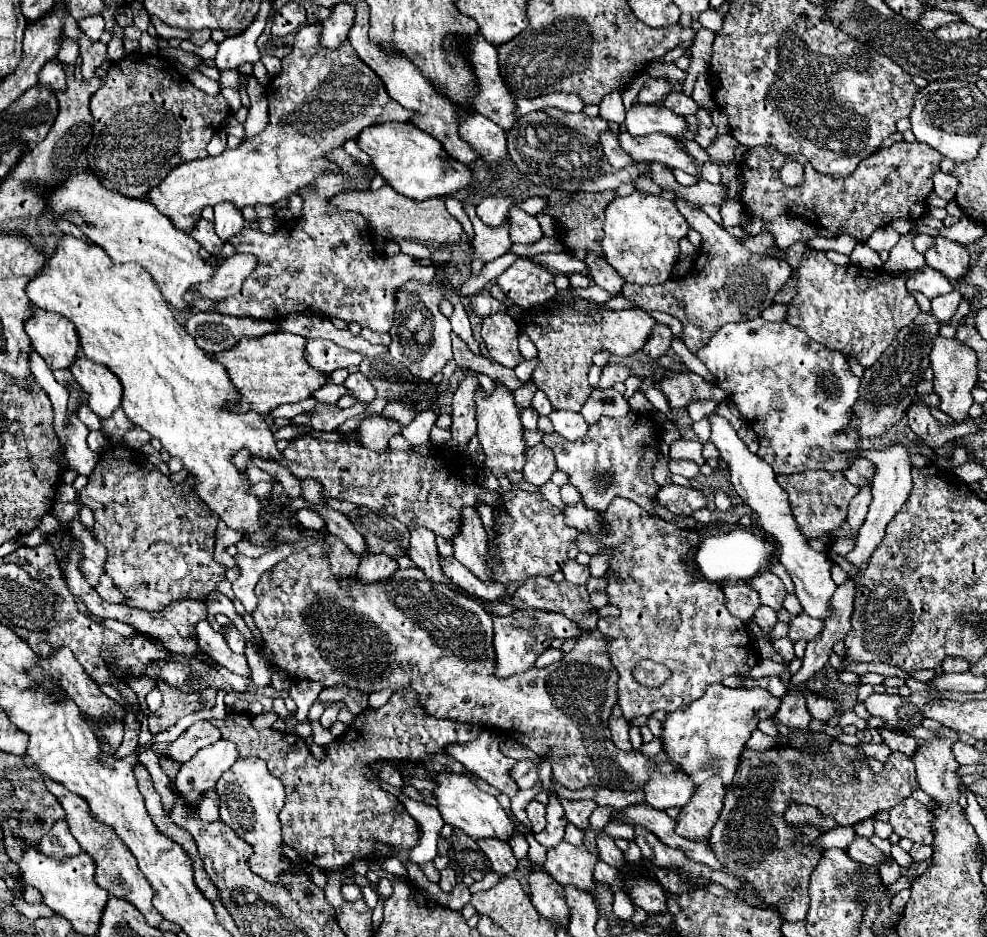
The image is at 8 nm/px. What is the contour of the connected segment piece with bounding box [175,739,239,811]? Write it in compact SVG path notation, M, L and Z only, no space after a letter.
M217 741L209 747L203 747L199 749L199 753L195 753L193 759L189 759L185 765L181 765L179 773L175 775L175 789L177 793L181 795L181 799L185 801L185 805L193 811L197 811L201 799L209 793L209 791L215 791L215 785L219 781L219 777L231 769L231 765L239 759L239 753L235 749L235 745L231 745L231 741Z

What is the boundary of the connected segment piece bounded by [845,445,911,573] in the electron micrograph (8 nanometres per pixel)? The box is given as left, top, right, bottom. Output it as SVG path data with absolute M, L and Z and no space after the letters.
M893 445L893 447L885 449L885 451L861 450L860 456L869 457L875 463L875 467L877 467L875 481L873 481L873 487L871 487L873 501L871 501L867 519L863 523L863 529L857 535L855 547L845 557L847 561L857 567L859 573L863 573L867 568L871 553L879 547L879 543L881 543L881 539L885 535L887 523L895 517L895 513L903 507L903 503L907 501L907 497L911 493L911 463L909 463L909 453L907 453L907 449L903 445Z

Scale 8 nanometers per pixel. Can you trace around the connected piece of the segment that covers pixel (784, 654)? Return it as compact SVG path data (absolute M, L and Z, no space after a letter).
M783 637L783 639L773 641L773 647L775 647L775 651L781 655L783 663L789 663L789 661L795 657L795 653L793 653L793 643L791 643L791 641L787 641L785 637Z

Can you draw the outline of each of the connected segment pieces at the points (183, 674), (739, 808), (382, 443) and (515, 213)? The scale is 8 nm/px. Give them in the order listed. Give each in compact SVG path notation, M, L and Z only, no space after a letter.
M169 661L163 665L161 669L161 677L165 683L173 685L173 687L181 687L183 681L187 677L191 677L191 671L189 671L189 665L181 665L181 663L175 663L175 661Z
M833 741L825 753L807 753L793 745L777 745L769 751L743 749L739 755L739 769L733 783L727 787L723 809L717 823L711 829L709 841L715 857L725 865L725 871L703 869L703 865L691 865L677 849L663 845L651 831L633 827L635 843L645 859L657 867L681 869L691 877L705 877L711 883L723 885L727 891L735 889L737 881L749 883L769 905L777 905L785 921L803 921L807 915L807 881L811 869L819 863L821 849L815 839L825 829L815 825L793 825L783 819L783 813L791 803L811 805L821 815L831 817L837 825L857 825L875 817L881 811L893 809L899 801L911 797L919 789L915 779L915 765L903 753L891 753L883 763L881 773L873 773L867 759L859 755L853 745Z
M371 415L359 425L359 441L365 443L371 451L387 451L389 449L389 439L397 433L401 433L403 425L397 423L395 419L381 417L381 415Z
M517 205L511 207L509 219L511 219L511 239L513 239L513 243L533 245L543 237L543 231L541 231L537 219L527 217L527 213L521 213Z

